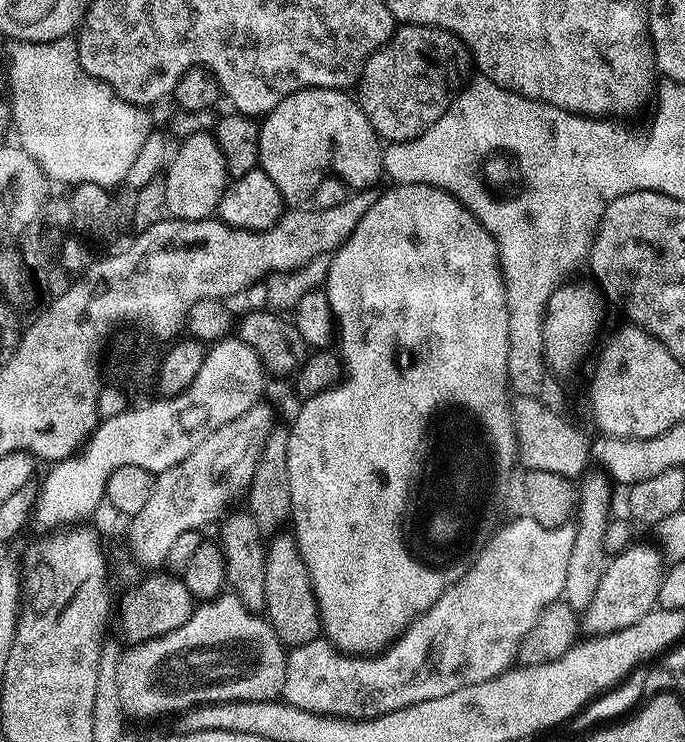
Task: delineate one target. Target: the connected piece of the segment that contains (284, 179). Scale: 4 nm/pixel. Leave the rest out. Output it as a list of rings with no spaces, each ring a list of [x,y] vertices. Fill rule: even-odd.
[[[303,88],[294,94],[290,94],[286,98],[282,98],[282,102],[278,102],[278,106],[274,106],[274,110],[263,117],[262,123],[260,124],[259,167],[264,169],[265,174],[270,178],[270,182],[274,182],[274,186],[278,186],[285,205],[296,206],[301,202],[307,201],[304,199],[307,198],[308,192],[314,191],[315,188],[323,182],[324,175],[326,175],[328,171],[332,171],[336,176],[341,176],[341,178],[349,184],[349,189],[352,190],[370,188],[381,183],[379,180],[382,180],[384,176],[384,148],[382,147],[380,135],[376,133],[374,126],[370,126],[366,114],[360,109],[357,97],[355,95],[348,95],[352,94],[338,88]]]

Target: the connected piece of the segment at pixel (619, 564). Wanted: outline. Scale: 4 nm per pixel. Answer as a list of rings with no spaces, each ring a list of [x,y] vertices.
[[[633,543],[625,552],[611,557],[600,573],[598,590],[594,602],[590,602],[582,612],[582,628],[588,634],[603,634],[634,626],[638,618],[657,607],[658,586],[664,577],[665,557],[659,547]]]

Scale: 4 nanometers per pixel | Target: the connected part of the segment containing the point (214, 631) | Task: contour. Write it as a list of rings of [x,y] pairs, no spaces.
[[[221,594],[201,603],[199,606],[193,607],[192,616],[184,625],[172,629],[164,636],[156,636],[153,639],[156,644],[148,645],[146,650],[156,652],[156,654],[154,654],[152,660],[146,660],[146,664],[142,664],[142,666],[146,666],[146,676],[148,676],[146,686],[142,686],[144,690],[148,690],[148,718],[158,718],[158,716],[166,715],[167,712],[180,712],[183,708],[192,710],[202,704],[216,704],[220,700],[275,700],[283,693],[286,662],[288,661],[285,645],[267,619],[263,615],[250,612],[246,605],[234,594]]]

